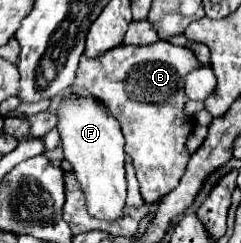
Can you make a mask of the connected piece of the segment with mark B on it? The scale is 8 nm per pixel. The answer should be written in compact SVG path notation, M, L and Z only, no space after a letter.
M157 41L145 47L129 47L129 45L117 45L109 51L105 51L99 57L81 57L79 69L77 69L77 87L89 89L93 97L97 97L113 117L121 123L121 131L125 135L125 153L133 159L133 167L137 171L137 181L141 185L141 195L145 195L147 203L157 201L161 195L167 195L175 189L179 179L185 173L187 161L191 153L187 151L187 139L195 127L193 119L185 113L185 103L189 101L185 95L185 77L191 69L201 67L197 61L193 49L189 47L177 47L169 41Z

